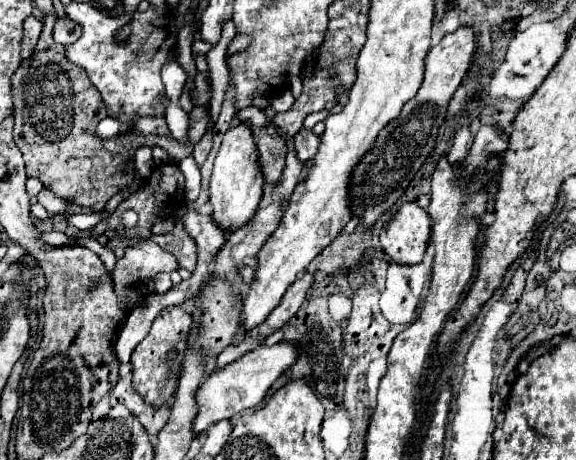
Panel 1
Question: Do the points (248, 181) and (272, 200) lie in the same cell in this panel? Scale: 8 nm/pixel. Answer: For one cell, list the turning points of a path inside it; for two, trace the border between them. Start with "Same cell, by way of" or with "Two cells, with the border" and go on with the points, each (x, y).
Two cells, with the border (228, 235), (244, 226), (255, 215), (263, 195), (263, 186), (266, 183)

